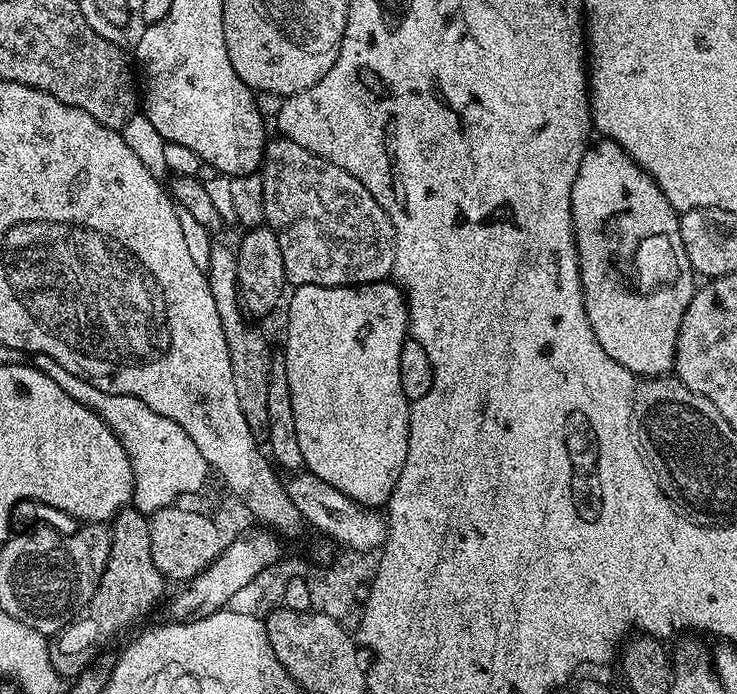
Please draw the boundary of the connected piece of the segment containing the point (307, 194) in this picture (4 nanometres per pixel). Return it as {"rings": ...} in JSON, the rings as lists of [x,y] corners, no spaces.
{"rings":[[[277,135],[264,145],[264,163],[258,169],[262,178],[264,224],[272,229],[282,250],[284,278],[289,285],[326,286],[347,289],[358,284],[378,284],[387,281],[396,261],[396,231],[390,218],[374,202],[370,190],[346,174],[334,162],[326,162],[318,154],[298,146],[298,142]]]}

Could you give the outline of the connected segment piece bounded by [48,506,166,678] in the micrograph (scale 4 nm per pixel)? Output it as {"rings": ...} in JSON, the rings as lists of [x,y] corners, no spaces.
{"rings":[[[131,506],[121,508],[110,521],[109,540],[106,566],[90,602],[49,643],[50,662],[62,678],[79,676],[93,659],[92,648],[106,643],[115,632],[148,611],[166,587],[164,576],[154,566],[154,554],[150,554],[150,526],[145,513]]]}

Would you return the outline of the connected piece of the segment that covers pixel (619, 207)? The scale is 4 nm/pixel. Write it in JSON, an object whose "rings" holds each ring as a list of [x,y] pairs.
{"rings":[[[607,138],[597,141],[597,144],[595,141],[584,149],[584,157],[570,190],[572,233],[576,239],[586,318],[590,318],[594,338],[598,338],[602,350],[606,350],[614,362],[626,366],[626,370],[640,378],[663,376],[673,371],[682,314],[686,314],[686,306],[690,306],[697,290],[692,277],[692,263],[690,258],[686,258],[682,246],[680,217],[666,194],[662,194],[656,179],[623,145]]]}

